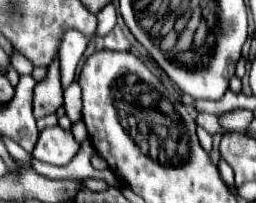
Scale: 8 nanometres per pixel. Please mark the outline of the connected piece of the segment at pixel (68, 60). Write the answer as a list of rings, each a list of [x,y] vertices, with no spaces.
[[[68,31],[62,39],[58,55],[60,60],[60,76],[63,89],[68,89],[70,83],[74,81],[74,71],[76,65],[86,49],[86,45],[90,43],[90,39],[82,37],[82,33],[78,31]]]

